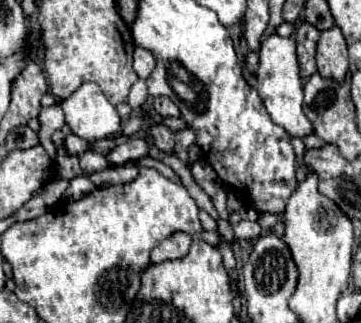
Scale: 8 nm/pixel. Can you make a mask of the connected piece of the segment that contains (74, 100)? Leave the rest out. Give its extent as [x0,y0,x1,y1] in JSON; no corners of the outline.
[62,82,122,140]

